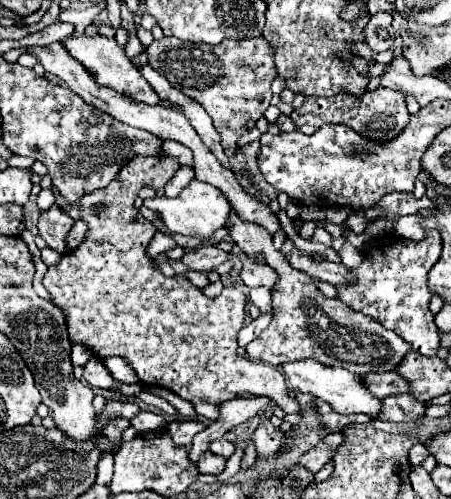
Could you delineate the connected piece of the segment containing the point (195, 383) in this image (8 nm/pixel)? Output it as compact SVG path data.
M164 153L138 155L130 159L120 169L116 179L108 183L104 189L96 189L84 195L78 203L78 209L80 219L88 225L86 239L74 251L64 253L60 263L48 267L42 285L52 295L52 301L62 307L72 343L88 347L92 355L96 355L98 359L106 359L112 355L128 359L128 363L134 367L144 385L166 387L190 403L218 403L234 399L242 393L268 395L286 413L300 413L300 403L288 397L286 379L276 367L244 359L236 353L236 335L242 329L246 317L246 295L236 287L224 287L224 291L218 297L206 297L202 289L194 287L182 275L164 277L154 267L154 261L148 257L146 249L156 233L156 227L140 215L140 211L134 205L134 199L138 197L138 191L144 187L160 191L178 167L178 159Z

